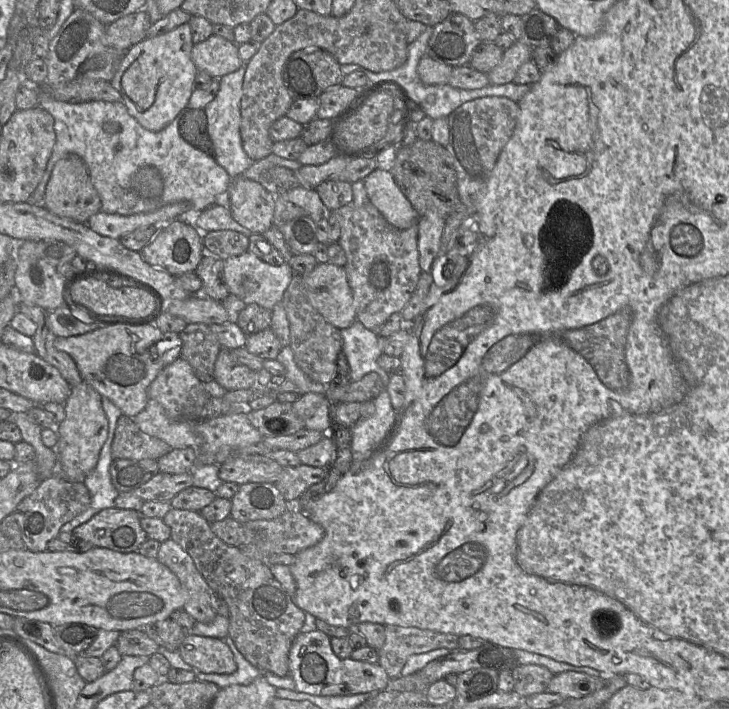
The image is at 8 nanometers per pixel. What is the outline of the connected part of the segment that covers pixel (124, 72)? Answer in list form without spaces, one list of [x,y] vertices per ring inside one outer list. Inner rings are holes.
[[[184,23],[167,33],[147,37],[126,52],[110,83],[121,94],[129,114],[145,129],[164,129],[188,106],[198,71],[192,61],[193,46],[190,25]]]

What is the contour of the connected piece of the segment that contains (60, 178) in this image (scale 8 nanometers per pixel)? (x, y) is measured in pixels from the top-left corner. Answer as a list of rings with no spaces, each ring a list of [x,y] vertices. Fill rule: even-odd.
[[[68,154],[56,162],[46,187],[43,205],[55,215],[80,223],[87,223],[91,216],[101,211],[101,199],[85,162],[79,156]]]

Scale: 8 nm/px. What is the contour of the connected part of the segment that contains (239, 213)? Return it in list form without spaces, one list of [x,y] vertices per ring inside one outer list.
[[[243,176],[233,178],[227,191],[232,217],[253,233],[263,234],[273,226],[273,189]]]

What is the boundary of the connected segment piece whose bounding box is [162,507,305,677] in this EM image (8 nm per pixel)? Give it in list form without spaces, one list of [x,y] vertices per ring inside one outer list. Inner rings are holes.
[[[172,507],[162,520],[171,529],[171,539],[191,556],[209,587],[226,601],[229,636],[238,650],[261,672],[289,675],[289,652],[305,623],[305,612],[274,577],[269,565],[222,541],[200,512]]]

